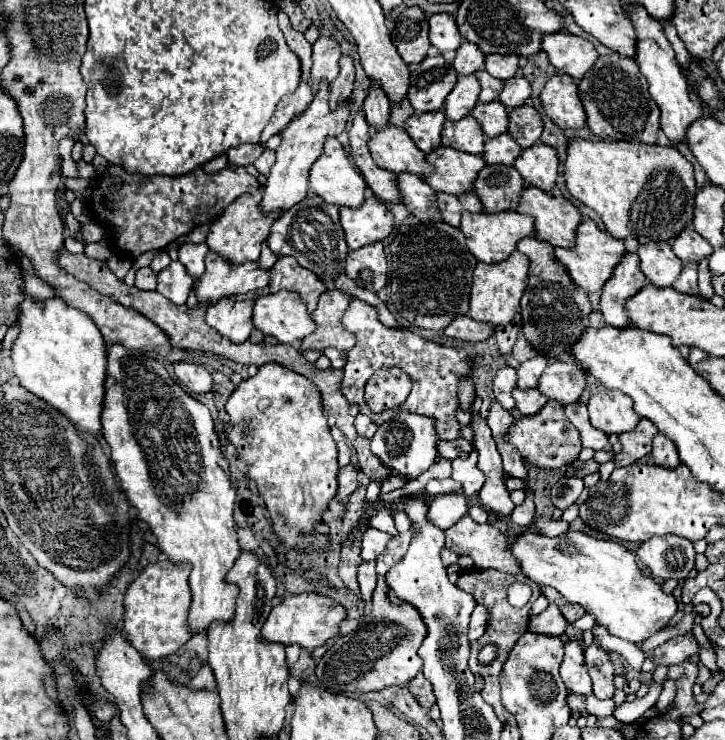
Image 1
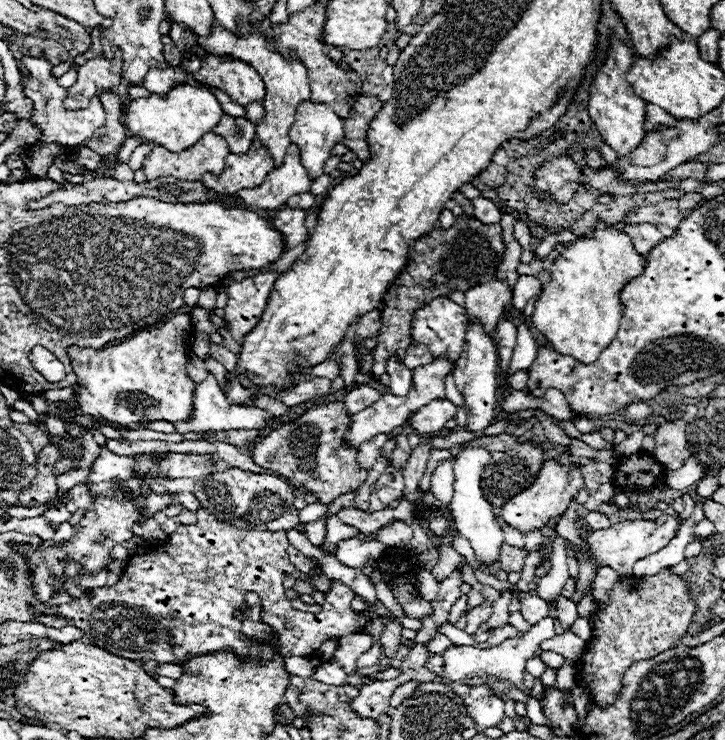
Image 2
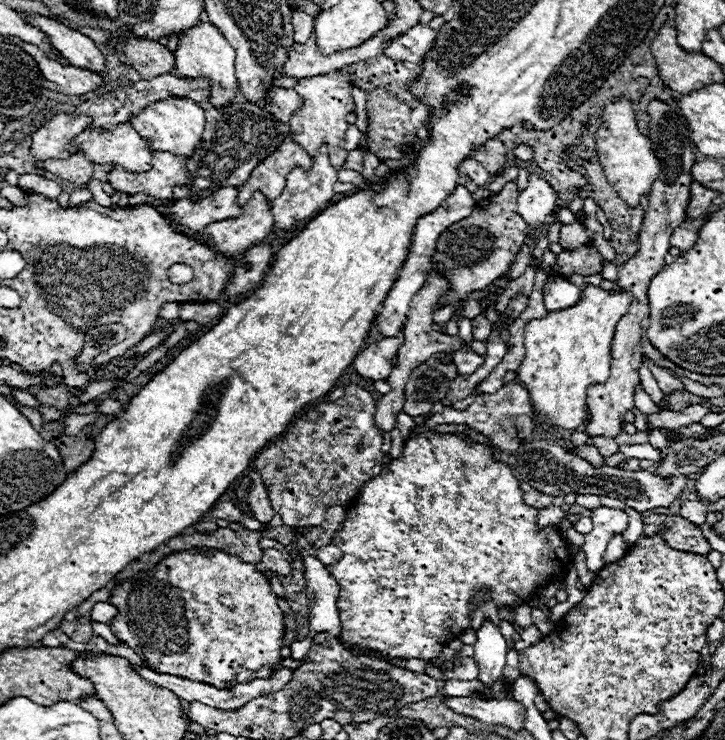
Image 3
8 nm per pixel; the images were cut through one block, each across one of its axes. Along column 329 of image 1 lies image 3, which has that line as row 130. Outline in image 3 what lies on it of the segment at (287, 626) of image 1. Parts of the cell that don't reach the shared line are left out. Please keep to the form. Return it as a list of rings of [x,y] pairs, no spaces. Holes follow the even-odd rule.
[[[620,96],[604,106],[602,126],[596,132],[596,150],[610,186],[626,200],[628,206],[638,206],[640,196],[650,192],[652,182],[658,178],[660,164],[652,152],[652,140],[638,130],[632,100]]]

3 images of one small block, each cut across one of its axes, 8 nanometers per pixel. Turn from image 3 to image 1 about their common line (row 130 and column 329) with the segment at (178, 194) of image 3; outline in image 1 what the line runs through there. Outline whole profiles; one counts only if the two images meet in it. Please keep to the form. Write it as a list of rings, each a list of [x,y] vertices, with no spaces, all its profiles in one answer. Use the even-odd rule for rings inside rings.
[[[310,192],[302,202],[294,204],[288,212],[282,214],[282,218],[278,218],[274,222],[272,232],[284,234],[284,246],[282,246],[282,252],[280,252],[282,256],[294,256],[300,266],[312,270],[318,278],[322,278],[322,282],[326,282],[328,290],[334,290],[334,288],[342,290],[344,294],[348,294],[352,298],[360,298],[366,304],[374,306],[378,310],[380,320],[386,326],[398,326],[398,322],[394,320],[394,316],[390,314],[386,304],[374,292],[368,292],[368,290],[356,286],[356,282],[346,276],[344,260],[346,260],[346,254],[348,254],[348,246],[346,246],[346,240],[344,240],[344,230],[340,226],[338,206],[332,206],[332,204],[324,202],[320,196]]]

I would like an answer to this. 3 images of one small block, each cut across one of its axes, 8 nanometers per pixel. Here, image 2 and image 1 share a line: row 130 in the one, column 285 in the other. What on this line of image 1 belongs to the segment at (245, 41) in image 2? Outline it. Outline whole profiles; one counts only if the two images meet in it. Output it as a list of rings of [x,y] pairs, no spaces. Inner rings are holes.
[[[280,256],[278,262],[272,266],[268,288],[272,294],[282,288],[298,292],[300,298],[306,302],[310,314],[316,310],[316,302],[320,294],[326,292],[324,282],[314,272],[298,266],[298,262],[290,256]]]

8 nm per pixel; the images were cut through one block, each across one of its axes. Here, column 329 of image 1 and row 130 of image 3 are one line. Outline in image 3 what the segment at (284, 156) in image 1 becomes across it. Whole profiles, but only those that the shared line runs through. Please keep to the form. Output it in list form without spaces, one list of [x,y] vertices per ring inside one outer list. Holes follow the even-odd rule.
[[[130,122],[104,132],[82,130],[74,142],[94,164],[120,164],[130,172],[146,172],[152,168],[150,140],[142,138]]]

